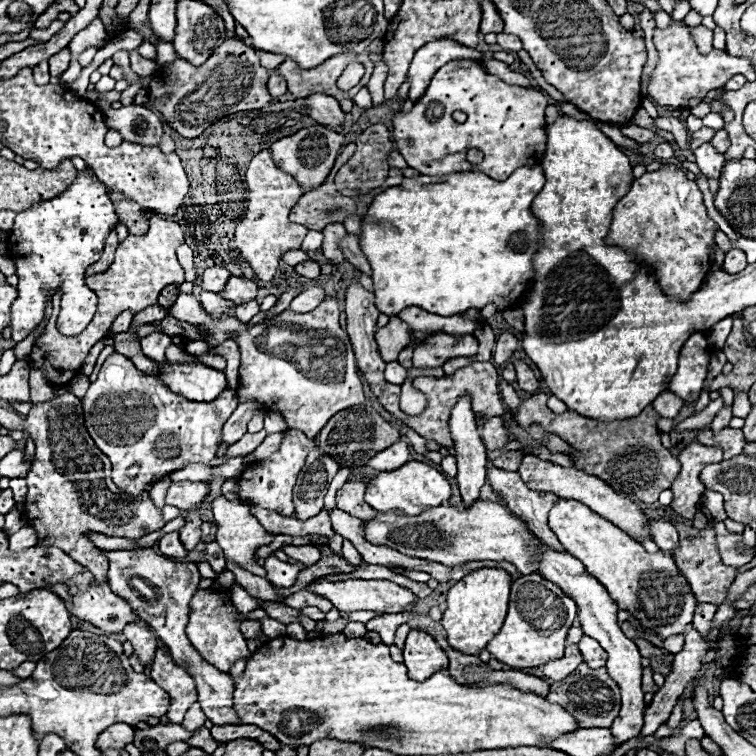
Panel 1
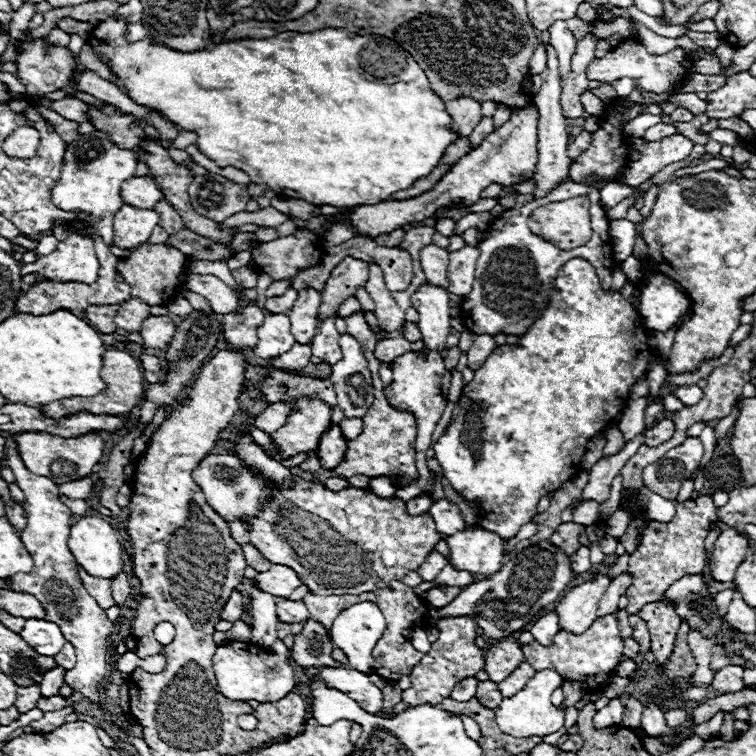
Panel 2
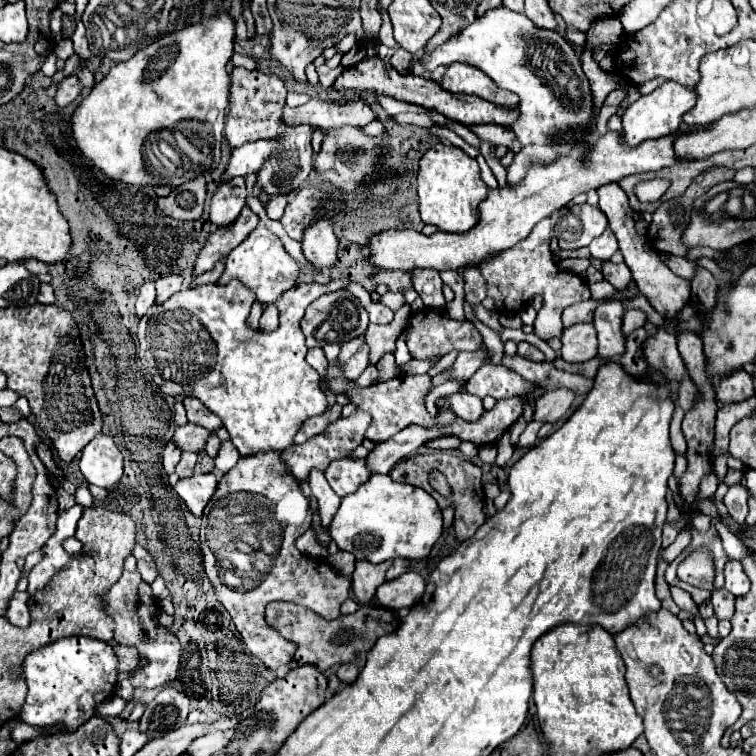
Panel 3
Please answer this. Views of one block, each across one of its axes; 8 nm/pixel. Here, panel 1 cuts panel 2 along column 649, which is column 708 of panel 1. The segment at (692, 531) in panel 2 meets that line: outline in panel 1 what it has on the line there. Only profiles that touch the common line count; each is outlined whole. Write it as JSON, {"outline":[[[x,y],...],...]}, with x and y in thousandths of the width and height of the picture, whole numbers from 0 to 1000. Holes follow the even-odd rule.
{"outline":[[[939,690],[931,701],[921,701],[918,696],[907,696],[907,693],[894,696],[897,706],[899,706],[899,722],[894,728],[894,749],[897,749],[897,754],[902,754],[902,762],[910,767],[913,780],[915,780],[921,796],[926,796],[926,799],[931,799],[931,796],[955,799],[968,767],[974,765],[974,751],[958,749],[952,741],[942,693],[944,690]]]}

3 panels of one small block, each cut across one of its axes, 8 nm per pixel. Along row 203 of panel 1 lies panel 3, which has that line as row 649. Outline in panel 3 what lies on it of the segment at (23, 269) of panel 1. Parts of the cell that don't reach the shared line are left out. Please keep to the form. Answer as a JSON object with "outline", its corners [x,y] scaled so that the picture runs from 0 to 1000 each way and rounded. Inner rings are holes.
{"outline":[[[95,841],[42,862],[32,876],[37,921],[26,952],[50,963],[74,955],[87,958],[87,966],[101,966],[119,947],[130,929],[151,918],[153,910],[153,868],[151,857],[135,847]]]}

